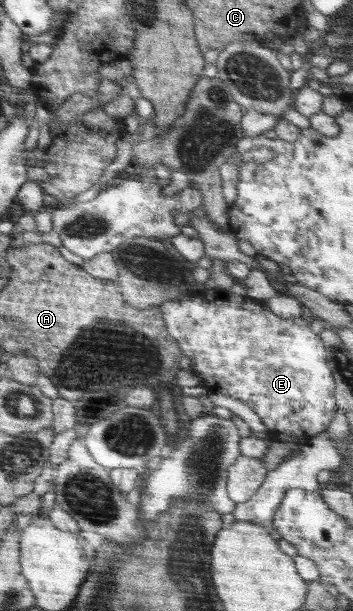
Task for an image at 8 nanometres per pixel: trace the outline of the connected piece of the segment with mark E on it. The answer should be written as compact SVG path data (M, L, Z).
M214 286L206 287L197 296L164 302L160 307L167 332L179 343L182 355L190 358L192 368L201 378L200 385L205 386L208 393L219 392L247 404L261 418L271 441L306 446L313 436L326 430L332 422L337 404L334 400L334 378L326 364L326 350L322 340L310 332L308 322L301 316L280 318L254 299Z

